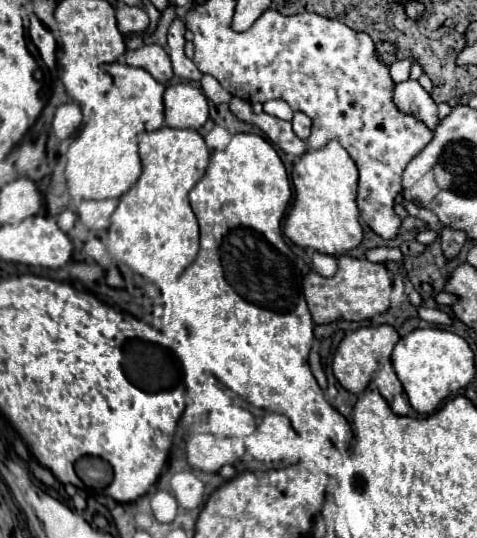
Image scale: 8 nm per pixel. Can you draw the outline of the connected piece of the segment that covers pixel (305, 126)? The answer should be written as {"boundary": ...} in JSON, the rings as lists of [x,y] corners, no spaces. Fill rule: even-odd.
{"boundary":[[[295,113],[293,119],[291,119],[291,125],[293,125],[293,131],[299,139],[307,139],[309,133],[311,133],[311,119],[305,115],[305,113]]]}

